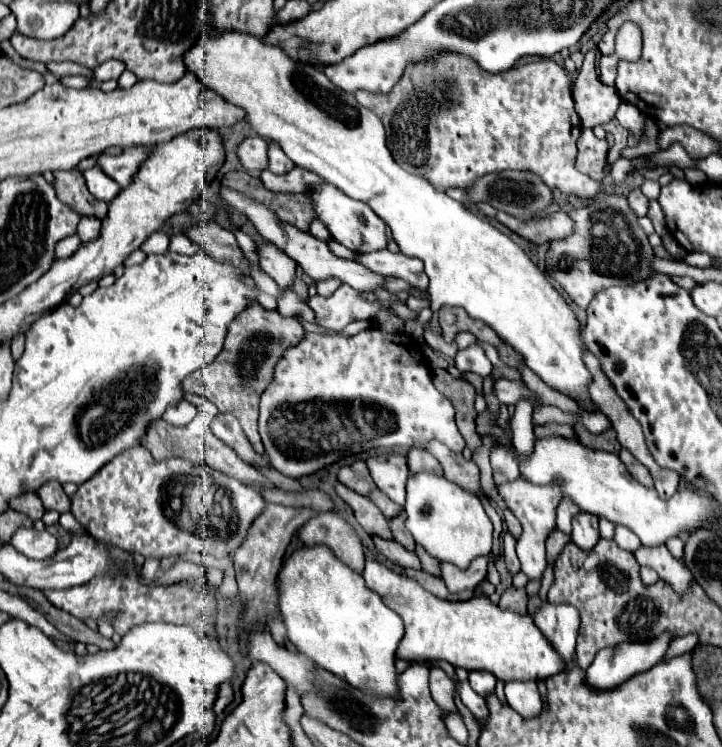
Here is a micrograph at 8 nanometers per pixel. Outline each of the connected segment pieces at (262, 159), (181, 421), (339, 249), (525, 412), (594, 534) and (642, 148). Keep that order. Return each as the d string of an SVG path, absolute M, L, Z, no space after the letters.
M250 136L238 146L238 160L248 172L262 172L268 166L268 142L262 136Z
M182 400L182 402L174 404L174 406L170 406L170 408L164 412L162 420L168 422L168 424L172 424L172 426L184 426L184 424L188 424L194 416L196 416L196 408L194 408L190 402Z
M330 239L328 241L328 245L330 246L330 250L335 256L353 260L356 257L356 253L337 243L335 240Z
M526 398L518 400L514 416L510 418L510 428L512 428L512 442L516 444L516 448L532 452L532 444L534 444L532 404Z
M580 512L572 518L572 542L582 550L590 550L598 542L598 516Z
M646 119L646 132L642 136L636 148L624 148L620 152L622 158L636 158L636 156L650 155L658 152L657 146L658 126L656 122L651 119Z

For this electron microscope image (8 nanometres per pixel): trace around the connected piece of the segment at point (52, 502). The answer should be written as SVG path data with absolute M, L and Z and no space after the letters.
M46 482L42 488L36 492L44 504L46 510L56 510L56 512L68 512L70 510L70 498L66 496L62 484L58 482Z

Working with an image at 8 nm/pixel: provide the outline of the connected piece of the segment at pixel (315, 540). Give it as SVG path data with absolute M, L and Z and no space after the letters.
M316 514L312 516L300 530L300 540L306 546L326 544L334 550L338 558L342 558L354 572L364 572L364 548L358 532L350 522L340 518L340 514Z

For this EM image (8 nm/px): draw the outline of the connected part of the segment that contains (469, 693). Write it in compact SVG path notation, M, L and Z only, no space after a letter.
M460 682L460 698L462 702L466 704L466 708L474 714L475 718L480 720L486 720L488 718L488 706L486 706L486 700L482 696L478 696L468 682Z

